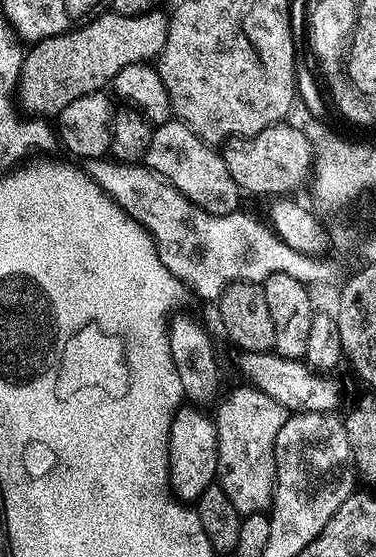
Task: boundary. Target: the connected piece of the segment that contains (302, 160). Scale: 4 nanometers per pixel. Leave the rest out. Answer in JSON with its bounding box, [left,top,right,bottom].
[221,122,313,197]

